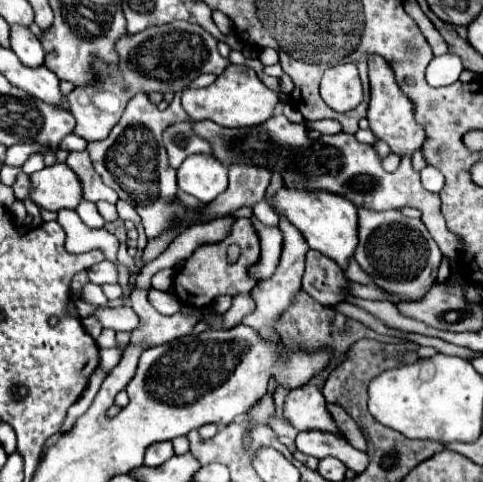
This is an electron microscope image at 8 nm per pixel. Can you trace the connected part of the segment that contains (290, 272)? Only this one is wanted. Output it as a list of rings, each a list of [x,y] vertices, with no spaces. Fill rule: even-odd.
[[[281,220],[281,222],[279,222],[279,228],[281,228],[281,232],[283,232],[283,236],[285,236],[281,262],[279,262],[279,266],[277,266],[277,270],[275,270],[275,274],[273,274],[271,278],[261,280],[261,282],[253,288],[251,296],[253,296],[255,304],[257,304],[257,308],[253,310],[253,314],[249,314],[249,316],[243,318],[243,324],[249,324],[251,328],[259,330],[259,334],[263,334],[265,338],[271,338],[271,340],[277,340],[277,338],[279,338],[279,334],[277,334],[277,330],[275,330],[275,322],[277,322],[279,314],[291,304],[293,294],[301,290],[301,274],[303,274],[303,268],[305,268],[305,254],[307,254],[307,250],[309,250],[309,246],[303,242],[303,236],[301,236],[297,230],[293,230],[293,226],[291,226],[289,222],[283,222],[283,220]]]

